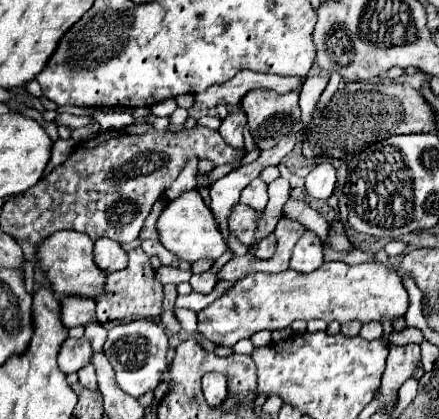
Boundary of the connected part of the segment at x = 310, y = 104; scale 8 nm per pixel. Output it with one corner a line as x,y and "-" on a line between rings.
314,76
314,78
306,78
304,86
302,86
302,92
300,92
300,108
302,108
302,122
304,126
308,122
312,122
314,118
314,112
316,112
316,102
320,98
320,94
324,92
328,84
328,78
326,76

